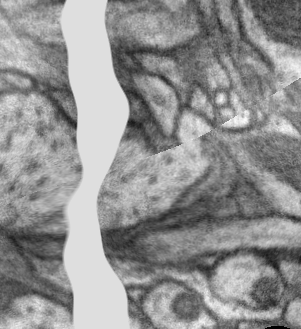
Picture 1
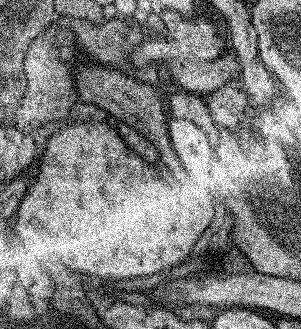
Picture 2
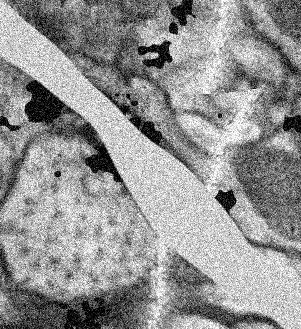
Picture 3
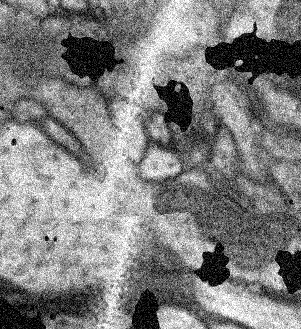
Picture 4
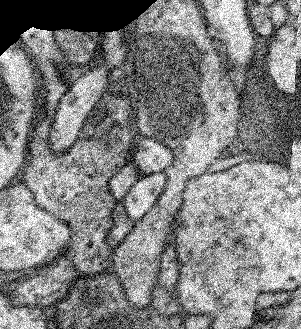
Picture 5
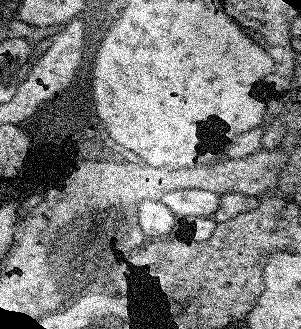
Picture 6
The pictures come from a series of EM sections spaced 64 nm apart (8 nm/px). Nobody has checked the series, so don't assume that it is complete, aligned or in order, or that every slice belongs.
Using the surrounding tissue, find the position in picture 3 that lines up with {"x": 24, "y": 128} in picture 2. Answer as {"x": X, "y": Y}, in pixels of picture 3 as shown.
{"x": 4, "y": 136}

